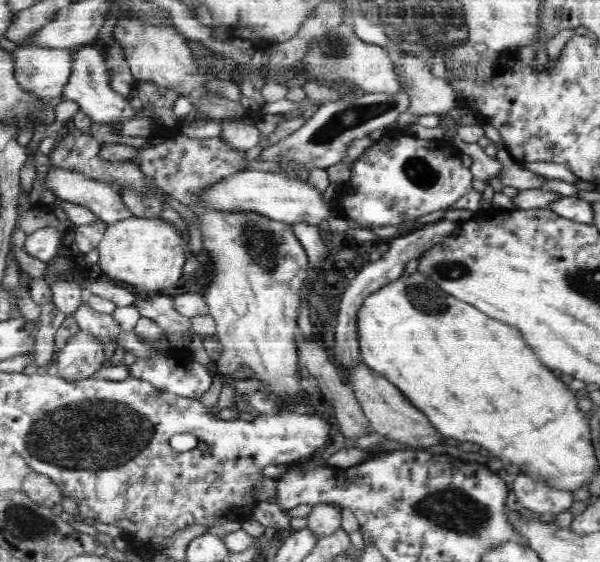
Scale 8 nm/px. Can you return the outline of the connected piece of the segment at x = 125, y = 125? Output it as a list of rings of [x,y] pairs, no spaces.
[[[91,44],[83,45],[83,47],[73,51],[72,70],[67,83],[63,88],[63,99],[75,101],[77,104],[79,104],[80,110],[85,112],[85,114],[87,114],[87,116],[89,116],[89,118],[95,122],[95,124],[99,124],[100,126],[105,122],[114,122],[119,124],[119,127],[115,127],[115,132],[113,132],[117,135],[125,135],[125,137],[127,137],[127,135],[147,137],[155,122],[151,122],[149,118],[140,118],[140,116],[136,114],[137,111],[131,107],[130,103],[128,102],[128,98],[115,92],[111,88],[109,85],[109,83],[111,83],[111,74],[109,74],[109,71],[107,70],[107,61],[105,61],[106,58],[103,58],[103,53],[101,53],[97,47],[94,47]]]

